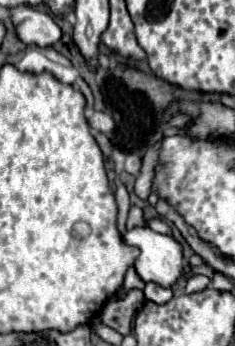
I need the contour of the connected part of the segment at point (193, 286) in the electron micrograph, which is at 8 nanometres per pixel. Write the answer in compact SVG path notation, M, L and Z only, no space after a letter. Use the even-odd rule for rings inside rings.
M194 275L194 277L190 277L188 279L188 283L186 283L186 293L198 293L198 291L202 291L202 289L206 289L208 287L208 283L210 283L210 279L208 277L202 277L202 275Z

